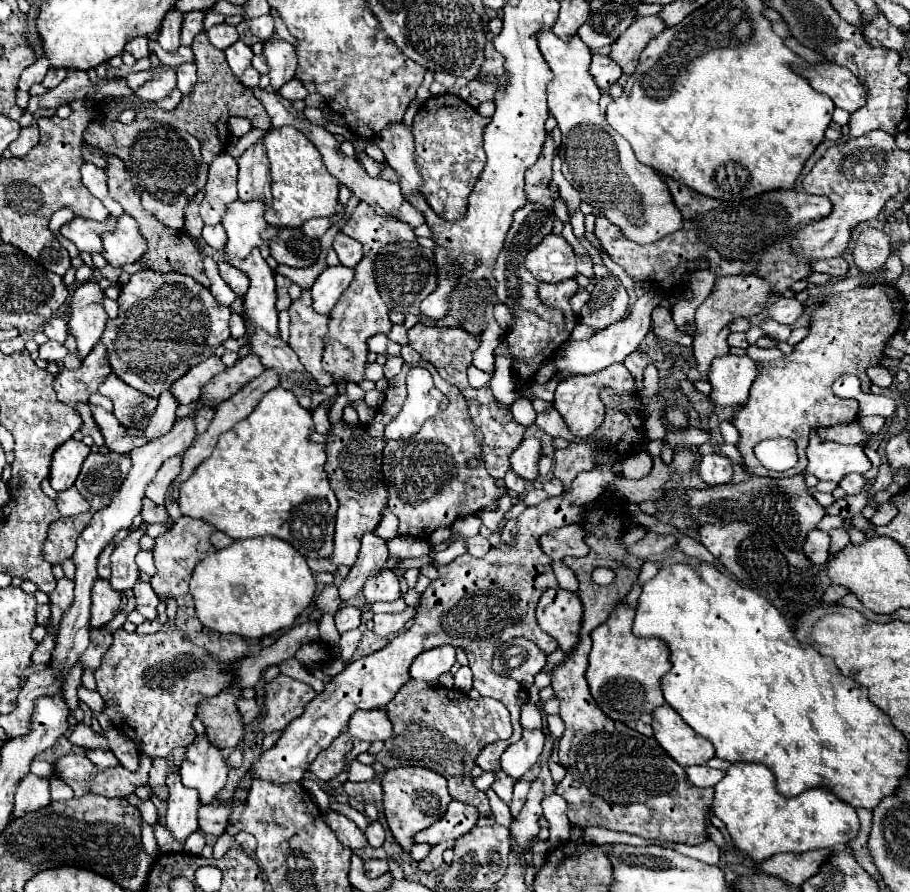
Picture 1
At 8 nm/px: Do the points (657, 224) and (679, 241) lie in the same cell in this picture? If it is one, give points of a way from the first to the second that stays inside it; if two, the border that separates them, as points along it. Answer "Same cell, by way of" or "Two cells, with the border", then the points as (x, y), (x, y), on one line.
Two cells, with the border (638, 244), (654, 243), (659, 241), (660, 238), (675, 233), (676, 230), (682, 227), (682, 215), (675, 203)

